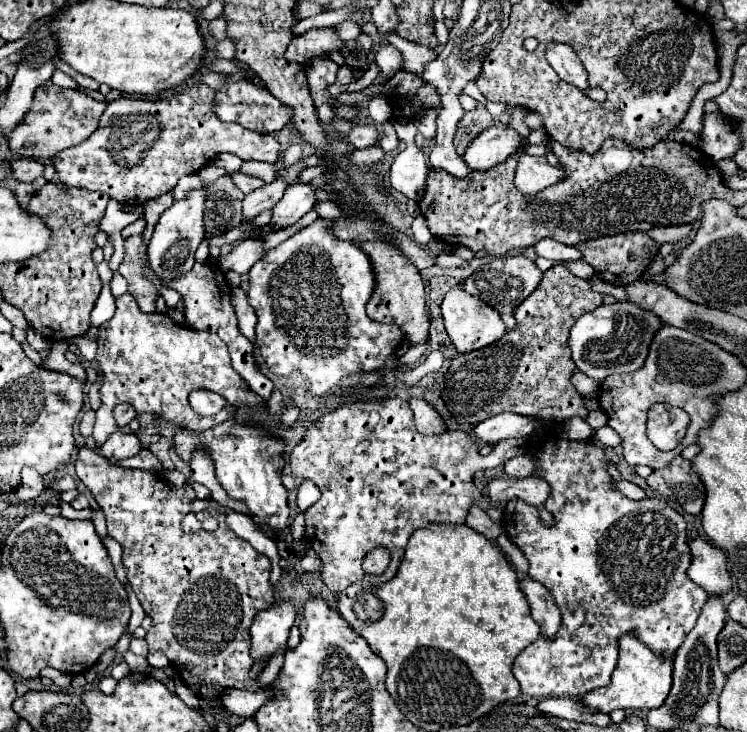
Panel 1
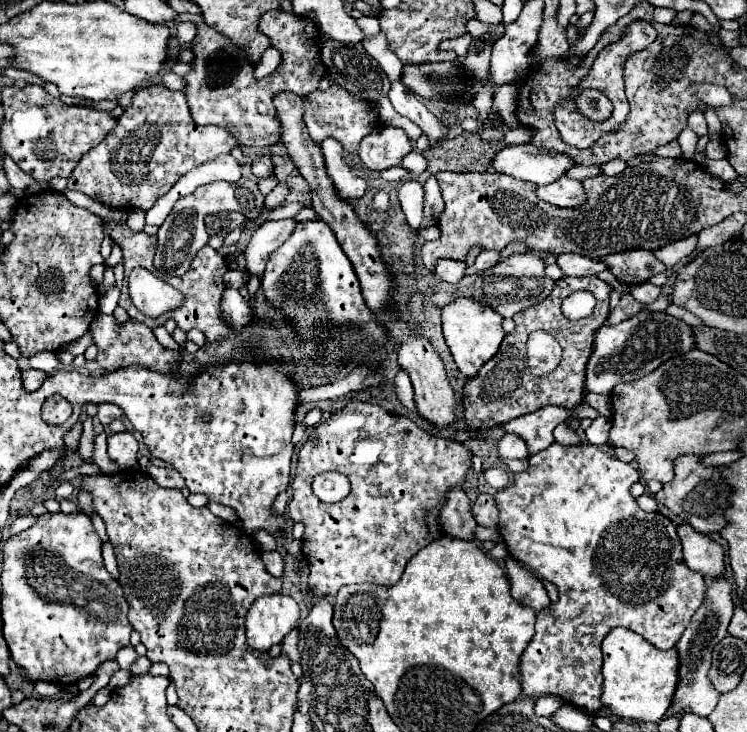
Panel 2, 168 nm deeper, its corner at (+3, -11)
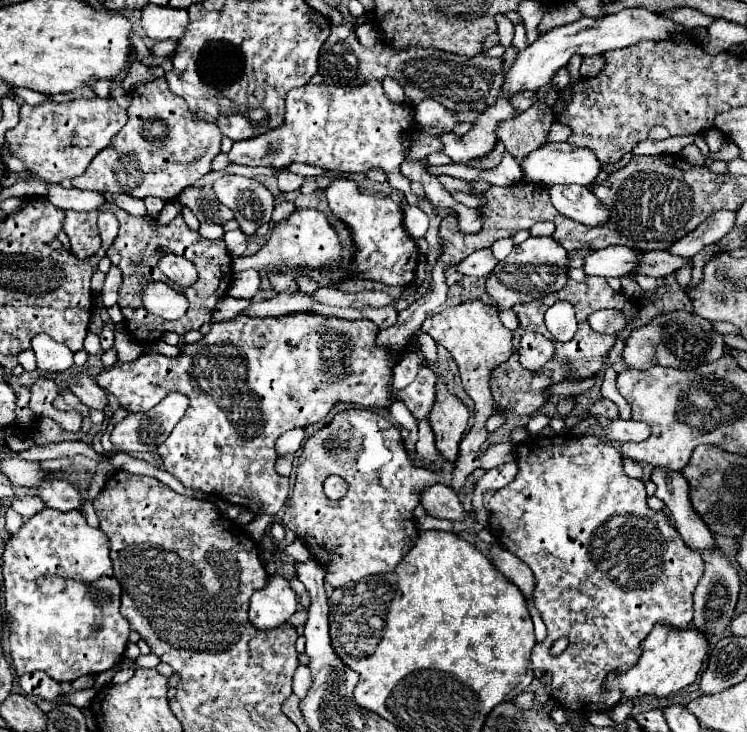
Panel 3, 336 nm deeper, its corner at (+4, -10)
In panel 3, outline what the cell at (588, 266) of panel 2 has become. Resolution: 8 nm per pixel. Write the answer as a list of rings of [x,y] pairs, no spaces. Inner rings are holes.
[[[610,246],[604,250],[596,250],[594,254],[584,258],[584,272],[588,276],[628,276],[636,270],[636,262],[640,262],[640,250],[628,250],[624,246]]]

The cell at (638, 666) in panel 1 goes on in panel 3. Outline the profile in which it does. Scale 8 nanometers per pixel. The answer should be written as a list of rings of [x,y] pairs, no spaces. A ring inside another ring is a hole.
[[[656,624],[656,628],[648,634],[644,640],[644,654],[640,656],[638,664],[630,668],[626,674],[620,676],[608,676],[606,688],[620,688],[624,692],[624,698],[634,700],[634,698],[646,698],[646,696],[670,696],[672,692],[682,690],[684,686],[690,686],[700,668],[702,660],[708,652],[708,640],[704,634],[700,634],[694,628],[672,628],[666,624]]]

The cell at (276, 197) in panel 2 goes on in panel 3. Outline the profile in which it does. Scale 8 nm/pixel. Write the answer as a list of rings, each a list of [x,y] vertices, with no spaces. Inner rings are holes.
[[[280,172],[278,174],[278,188],[282,192],[294,192],[304,184],[304,176],[292,174],[292,172]]]

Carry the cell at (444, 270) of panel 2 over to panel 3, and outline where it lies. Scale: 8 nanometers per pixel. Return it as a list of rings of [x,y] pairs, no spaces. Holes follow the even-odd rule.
[[[480,250],[464,258],[456,268],[460,274],[466,274],[466,276],[488,276],[496,264],[498,260],[492,256],[490,250]]]

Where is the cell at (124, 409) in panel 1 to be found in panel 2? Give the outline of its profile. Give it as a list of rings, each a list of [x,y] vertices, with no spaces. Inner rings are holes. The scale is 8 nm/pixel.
[[[101,403],[101,405],[99,405],[99,413],[97,413],[97,417],[99,417],[99,421],[101,421],[103,425],[109,425],[111,421],[121,419],[121,417],[123,417],[123,411],[121,411],[117,405]]]

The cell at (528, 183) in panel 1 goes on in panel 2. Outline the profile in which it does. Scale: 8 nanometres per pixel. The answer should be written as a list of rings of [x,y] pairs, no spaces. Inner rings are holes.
[[[561,177],[557,179],[557,183],[549,183],[545,187],[537,187],[535,193],[539,199],[557,207],[577,207],[585,201],[585,191],[581,181],[567,177]]]

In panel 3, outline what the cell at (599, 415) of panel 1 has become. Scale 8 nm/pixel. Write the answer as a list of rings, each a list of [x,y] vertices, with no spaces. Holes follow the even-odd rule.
[[[612,420],[604,428],[604,438],[608,442],[642,442],[648,438],[650,430],[644,422],[634,422],[634,420]]]

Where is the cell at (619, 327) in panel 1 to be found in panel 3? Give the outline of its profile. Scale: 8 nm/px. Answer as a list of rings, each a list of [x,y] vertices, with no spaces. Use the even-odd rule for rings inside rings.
[[[670,312],[654,318],[648,326],[632,330],[630,338],[624,344],[624,362],[630,368],[648,370],[652,366],[668,366],[678,370],[694,370],[696,366],[716,362],[726,352],[724,336],[718,334],[712,322],[690,314],[690,312]]]

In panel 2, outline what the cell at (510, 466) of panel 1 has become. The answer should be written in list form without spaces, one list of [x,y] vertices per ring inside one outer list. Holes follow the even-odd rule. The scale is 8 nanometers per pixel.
[[[491,467],[491,469],[485,471],[485,481],[491,487],[495,487],[497,491],[501,491],[501,489],[505,489],[509,485],[509,473],[503,467]]]

